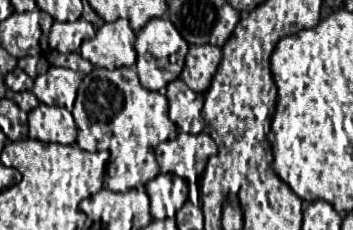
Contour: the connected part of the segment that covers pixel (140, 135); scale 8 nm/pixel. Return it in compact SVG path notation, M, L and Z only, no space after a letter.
M93 68L89 74L85 74L77 92L72 114L79 128L77 146L82 150L88 152L109 150L110 137L123 132L125 134L129 132L131 138L135 138L135 142L143 142L143 148L137 150L137 154L131 154L131 176L119 176L109 180L108 189L113 192L143 188L149 182L143 178L157 176L160 169L155 162L155 146L177 136L177 126L169 120L167 98L159 92L145 90L131 68L117 70Z

